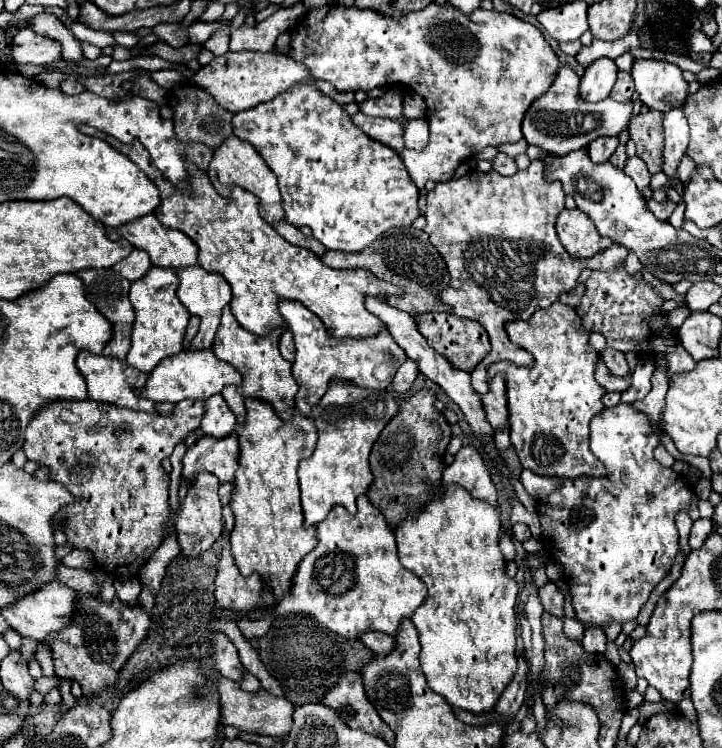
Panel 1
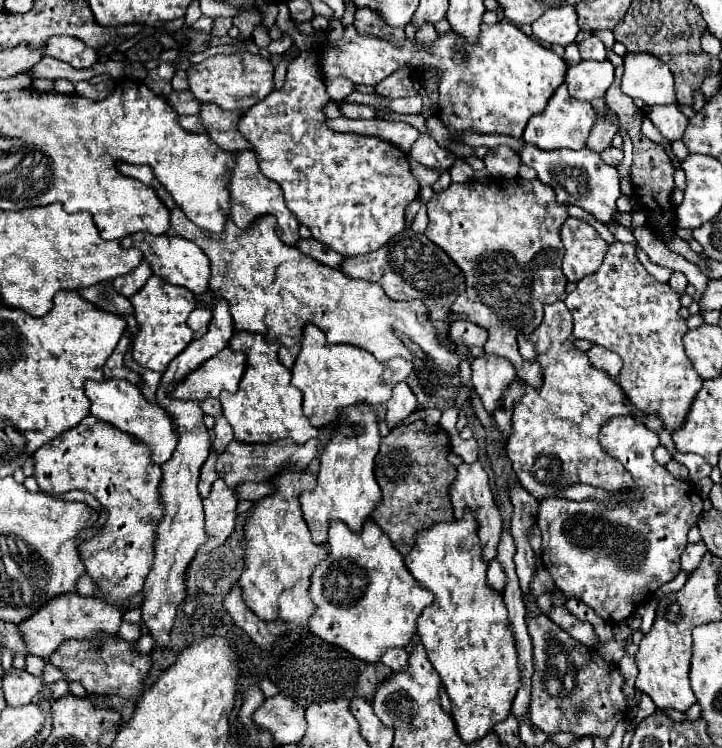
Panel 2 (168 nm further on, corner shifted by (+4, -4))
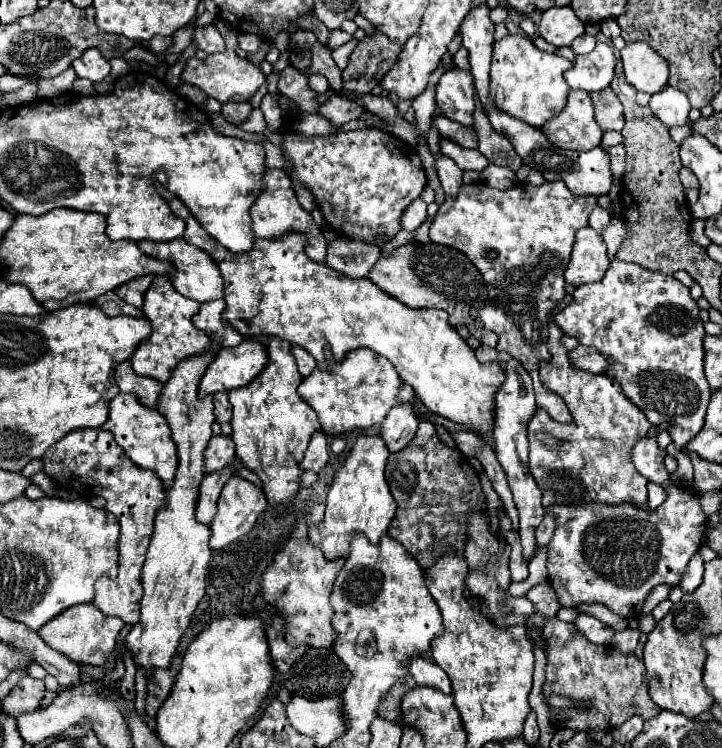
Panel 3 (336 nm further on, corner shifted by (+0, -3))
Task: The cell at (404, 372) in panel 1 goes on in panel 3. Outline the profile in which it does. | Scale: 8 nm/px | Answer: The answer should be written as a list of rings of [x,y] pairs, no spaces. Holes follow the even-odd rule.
[[[397,405],[389,411],[385,421],[381,423],[381,437],[389,449],[389,453],[397,453],[405,449],[405,445],[413,439],[417,431],[419,419],[409,405]]]

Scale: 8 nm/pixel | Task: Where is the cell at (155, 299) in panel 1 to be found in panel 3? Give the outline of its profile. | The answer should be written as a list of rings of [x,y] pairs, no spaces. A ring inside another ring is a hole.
[[[161,275],[161,277],[153,279],[149,291],[145,293],[145,303],[143,303],[143,313],[151,321],[153,333],[145,343],[141,343],[137,347],[135,355],[131,357],[131,367],[135,369],[137,375],[151,377],[151,379],[157,379],[161,383],[167,383],[173,369],[177,367],[177,363],[181,363],[187,357],[203,355],[213,347],[213,341],[209,339],[209,335],[201,333],[191,323],[191,317],[197,313],[197,309],[199,309],[199,303],[177,293],[173,289],[169,277]]]

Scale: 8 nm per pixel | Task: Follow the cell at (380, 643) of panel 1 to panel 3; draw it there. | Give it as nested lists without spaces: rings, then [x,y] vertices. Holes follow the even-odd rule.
[[[417,657],[409,665],[409,673],[415,677],[417,685],[435,687],[437,691],[451,693],[451,683],[449,683],[447,673],[443,669],[439,669],[439,665],[435,665],[433,661],[427,661],[427,659]]]

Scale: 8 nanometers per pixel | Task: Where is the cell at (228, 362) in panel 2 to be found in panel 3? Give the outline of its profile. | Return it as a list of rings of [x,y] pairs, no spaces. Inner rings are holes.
[[[245,339],[239,347],[217,351],[199,383],[199,397],[203,399],[219,391],[247,385],[265,369],[267,361],[267,347],[255,339]]]

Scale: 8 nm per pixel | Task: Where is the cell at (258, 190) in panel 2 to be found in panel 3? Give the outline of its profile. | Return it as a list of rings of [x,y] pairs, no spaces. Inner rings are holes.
[[[267,169],[265,171],[265,191],[261,193],[261,197],[253,203],[251,207],[251,219],[253,219],[253,231],[255,237],[263,237],[263,239],[279,239],[287,233],[305,233],[309,237],[309,257],[317,263],[325,263],[327,257],[327,239],[323,235],[323,231],[317,227],[317,223],[313,221],[311,213],[307,213],[297,197],[295,191],[291,187],[291,179],[283,169]]]

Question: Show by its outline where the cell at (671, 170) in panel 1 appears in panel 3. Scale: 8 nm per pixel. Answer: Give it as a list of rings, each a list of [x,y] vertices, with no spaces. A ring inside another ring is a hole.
[[[671,85],[661,89],[661,93],[655,93],[651,97],[649,107],[667,127],[685,125],[689,121],[689,111],[691,111],[689,99],[685,97],[683,91],[673,89]]]

